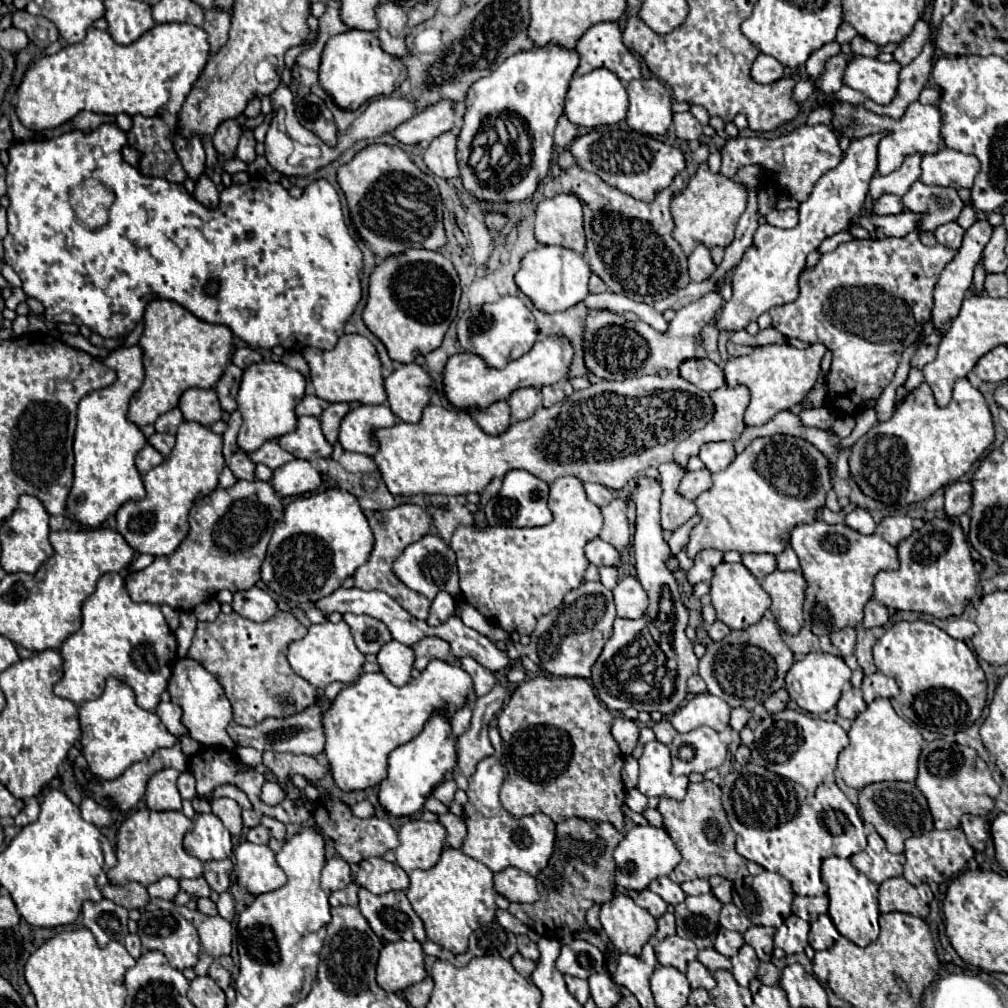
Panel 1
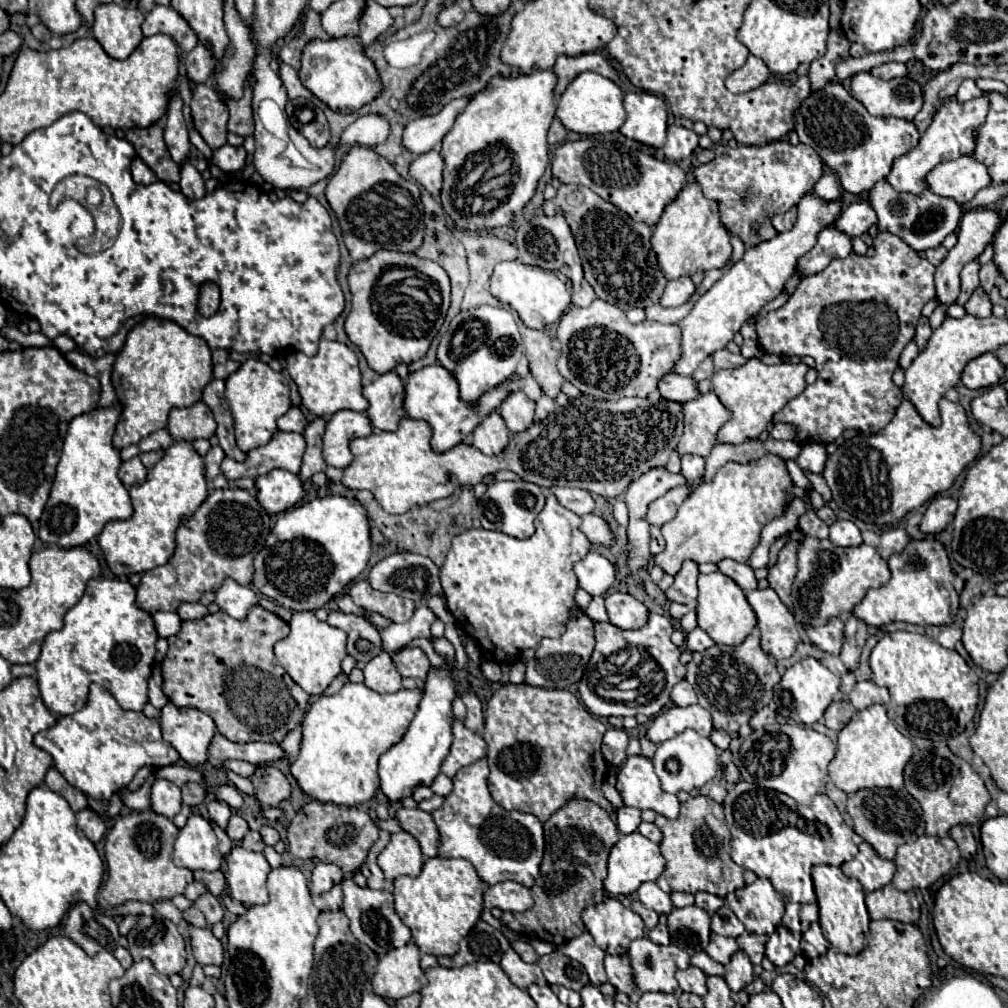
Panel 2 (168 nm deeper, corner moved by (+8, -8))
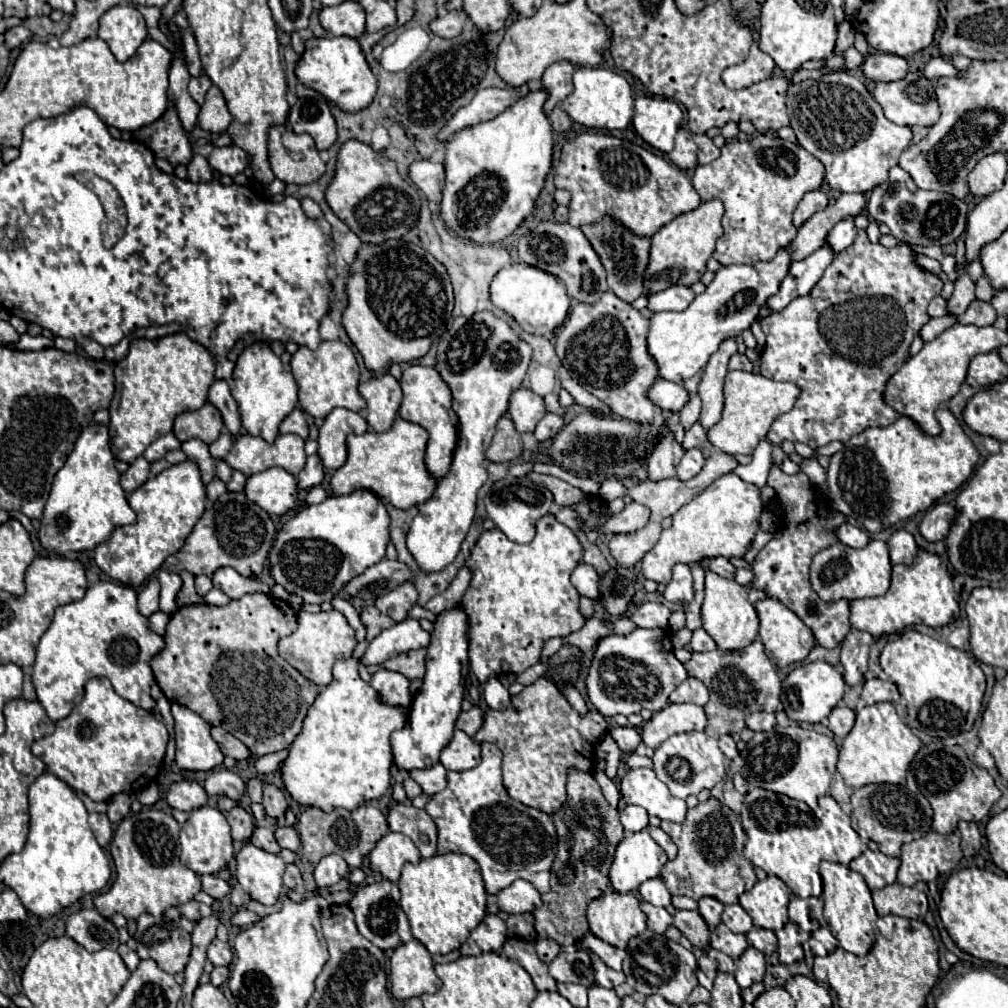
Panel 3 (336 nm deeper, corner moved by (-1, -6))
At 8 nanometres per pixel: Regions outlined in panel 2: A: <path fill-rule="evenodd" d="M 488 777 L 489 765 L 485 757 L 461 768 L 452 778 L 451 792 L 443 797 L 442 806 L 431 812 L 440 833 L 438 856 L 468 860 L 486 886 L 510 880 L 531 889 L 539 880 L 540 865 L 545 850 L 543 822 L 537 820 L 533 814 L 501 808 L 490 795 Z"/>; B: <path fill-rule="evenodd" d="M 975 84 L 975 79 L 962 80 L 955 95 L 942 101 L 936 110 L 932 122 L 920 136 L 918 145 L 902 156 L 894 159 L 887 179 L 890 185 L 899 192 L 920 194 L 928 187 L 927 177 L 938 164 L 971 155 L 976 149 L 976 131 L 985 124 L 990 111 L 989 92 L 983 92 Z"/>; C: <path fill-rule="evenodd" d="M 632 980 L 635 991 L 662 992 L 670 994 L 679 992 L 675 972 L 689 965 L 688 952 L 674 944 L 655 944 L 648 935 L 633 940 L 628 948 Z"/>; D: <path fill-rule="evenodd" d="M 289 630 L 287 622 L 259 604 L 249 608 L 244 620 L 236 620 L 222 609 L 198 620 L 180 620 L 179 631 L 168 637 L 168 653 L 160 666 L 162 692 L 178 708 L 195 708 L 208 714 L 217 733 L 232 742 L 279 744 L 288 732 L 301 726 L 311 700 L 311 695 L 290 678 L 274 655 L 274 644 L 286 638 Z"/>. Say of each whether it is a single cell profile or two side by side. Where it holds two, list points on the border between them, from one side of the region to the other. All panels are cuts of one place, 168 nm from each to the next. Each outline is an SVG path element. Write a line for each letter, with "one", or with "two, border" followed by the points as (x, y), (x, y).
A: one
B: two, border (983, 94), (978, 94), (965, 101), (961, 101), (956, 95)
C: one
D: one

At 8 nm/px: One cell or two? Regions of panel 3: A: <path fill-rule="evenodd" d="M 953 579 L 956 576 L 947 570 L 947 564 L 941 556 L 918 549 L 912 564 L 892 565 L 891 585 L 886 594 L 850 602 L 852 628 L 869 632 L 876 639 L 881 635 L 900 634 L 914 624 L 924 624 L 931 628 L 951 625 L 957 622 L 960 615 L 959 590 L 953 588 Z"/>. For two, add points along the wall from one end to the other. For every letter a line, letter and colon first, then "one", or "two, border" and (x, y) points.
A: one

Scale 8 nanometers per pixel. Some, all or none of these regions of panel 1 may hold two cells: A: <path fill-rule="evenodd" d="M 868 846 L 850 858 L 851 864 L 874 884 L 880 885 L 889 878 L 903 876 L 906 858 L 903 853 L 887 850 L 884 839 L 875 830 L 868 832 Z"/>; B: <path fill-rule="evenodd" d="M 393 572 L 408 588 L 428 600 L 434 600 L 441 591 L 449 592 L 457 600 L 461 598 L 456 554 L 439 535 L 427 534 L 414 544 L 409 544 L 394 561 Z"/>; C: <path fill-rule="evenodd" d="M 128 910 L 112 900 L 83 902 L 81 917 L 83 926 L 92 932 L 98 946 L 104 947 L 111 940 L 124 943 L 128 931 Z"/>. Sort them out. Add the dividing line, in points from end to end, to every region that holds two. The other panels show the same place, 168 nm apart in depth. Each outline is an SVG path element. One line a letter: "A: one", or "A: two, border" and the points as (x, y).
A: one
B: one
C: one

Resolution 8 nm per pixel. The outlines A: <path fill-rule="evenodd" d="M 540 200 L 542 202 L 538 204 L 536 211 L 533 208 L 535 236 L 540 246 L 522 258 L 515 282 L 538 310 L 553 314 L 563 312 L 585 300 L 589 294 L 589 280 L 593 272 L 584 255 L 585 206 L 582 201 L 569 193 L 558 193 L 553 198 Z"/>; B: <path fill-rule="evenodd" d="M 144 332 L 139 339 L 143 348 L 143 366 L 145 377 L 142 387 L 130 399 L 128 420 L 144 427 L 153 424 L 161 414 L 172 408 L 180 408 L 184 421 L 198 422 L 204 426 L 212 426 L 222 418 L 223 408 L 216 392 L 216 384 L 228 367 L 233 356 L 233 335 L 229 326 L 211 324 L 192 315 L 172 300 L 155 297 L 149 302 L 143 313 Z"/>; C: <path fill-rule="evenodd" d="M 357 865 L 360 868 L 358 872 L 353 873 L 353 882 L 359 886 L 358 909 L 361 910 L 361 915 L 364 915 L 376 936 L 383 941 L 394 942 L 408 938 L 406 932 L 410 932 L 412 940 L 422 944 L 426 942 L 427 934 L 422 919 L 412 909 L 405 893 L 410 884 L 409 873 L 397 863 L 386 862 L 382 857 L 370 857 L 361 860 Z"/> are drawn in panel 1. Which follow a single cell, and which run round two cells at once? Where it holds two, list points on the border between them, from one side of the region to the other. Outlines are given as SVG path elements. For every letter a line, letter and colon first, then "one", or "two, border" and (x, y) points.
A: two, border (540, 245), (556, 244), (583, 252)
B: two, border (214, 388), (190, 387), (179, 396), (177, 406)
C: two, border (359, 888), (364, 887), (377, 894), (398, 889), (404, 891)

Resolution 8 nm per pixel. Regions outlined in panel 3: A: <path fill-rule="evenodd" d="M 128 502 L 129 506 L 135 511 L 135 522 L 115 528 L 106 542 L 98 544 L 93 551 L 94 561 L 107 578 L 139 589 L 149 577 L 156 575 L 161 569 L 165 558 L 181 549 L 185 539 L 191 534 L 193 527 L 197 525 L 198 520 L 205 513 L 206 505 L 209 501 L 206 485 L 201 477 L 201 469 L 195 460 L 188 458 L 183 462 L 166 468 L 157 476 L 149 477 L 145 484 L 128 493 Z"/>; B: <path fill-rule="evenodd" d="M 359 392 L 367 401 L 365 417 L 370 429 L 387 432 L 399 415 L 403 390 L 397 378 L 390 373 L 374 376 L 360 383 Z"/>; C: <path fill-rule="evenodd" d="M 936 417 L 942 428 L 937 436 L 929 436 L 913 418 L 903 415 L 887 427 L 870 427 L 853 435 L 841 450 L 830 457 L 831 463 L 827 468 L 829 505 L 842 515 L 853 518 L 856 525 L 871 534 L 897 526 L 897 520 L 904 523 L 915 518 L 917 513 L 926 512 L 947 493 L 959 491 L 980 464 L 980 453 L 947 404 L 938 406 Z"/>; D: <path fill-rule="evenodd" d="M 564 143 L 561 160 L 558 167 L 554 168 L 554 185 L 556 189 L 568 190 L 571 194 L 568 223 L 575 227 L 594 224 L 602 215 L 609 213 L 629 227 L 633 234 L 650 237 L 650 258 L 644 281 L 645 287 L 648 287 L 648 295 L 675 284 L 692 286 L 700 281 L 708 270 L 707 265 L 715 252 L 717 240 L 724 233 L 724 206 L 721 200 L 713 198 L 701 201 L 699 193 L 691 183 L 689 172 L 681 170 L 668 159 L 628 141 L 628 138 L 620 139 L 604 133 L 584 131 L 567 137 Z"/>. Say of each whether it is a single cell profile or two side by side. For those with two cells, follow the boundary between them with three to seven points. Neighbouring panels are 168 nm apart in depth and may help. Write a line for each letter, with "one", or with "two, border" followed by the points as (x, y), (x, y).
A: one
B: one
C: one
D: two, border (702, 201), (698, 206), (689, 211), (679, 213), (650, 237)

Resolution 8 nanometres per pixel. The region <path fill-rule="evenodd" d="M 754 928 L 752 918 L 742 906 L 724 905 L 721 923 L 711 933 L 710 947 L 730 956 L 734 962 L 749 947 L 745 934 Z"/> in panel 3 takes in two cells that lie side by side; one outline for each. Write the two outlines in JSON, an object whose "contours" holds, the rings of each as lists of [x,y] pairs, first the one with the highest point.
{"contours":[[[[738,903],[724,905],[721,923],[725,924],[731,932],[741,934],[747,934],[754,928],[751,916]]],[[[719,923],[711,933],[710,947],[730,956],[734,962],[749,947],[745,934],[731,932],[725,924]]]]}

